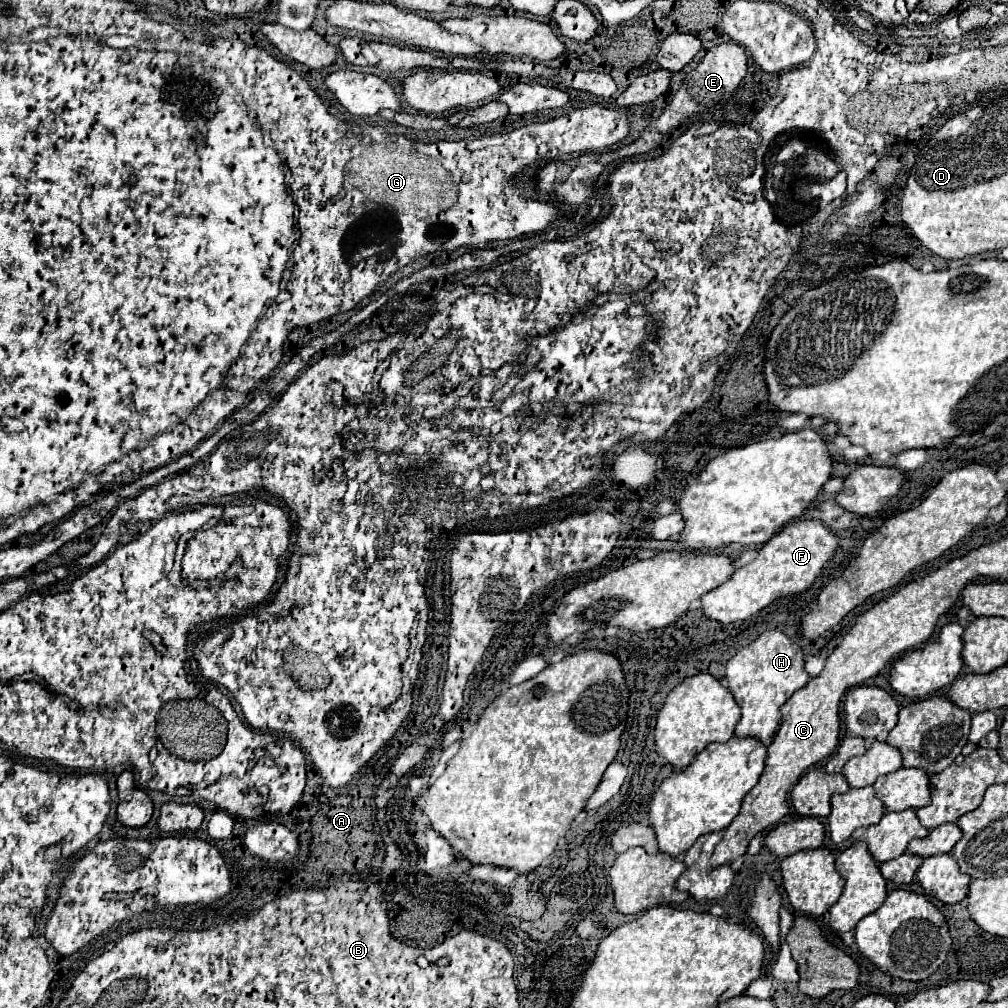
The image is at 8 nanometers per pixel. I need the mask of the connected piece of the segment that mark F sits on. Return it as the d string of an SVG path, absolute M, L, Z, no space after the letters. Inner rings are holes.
M796 520L794 524L786 524L758 550L758 556L750 564L736 570L730 580L700 598L702 614L708 620L720 624L748 620L778 596L798 594L806 590L822 574L822 566L834 556L834 550L838 548L836 540L838 538L834 536L834 532L824 528L820 520ZM828 538L834 540L828 544Z

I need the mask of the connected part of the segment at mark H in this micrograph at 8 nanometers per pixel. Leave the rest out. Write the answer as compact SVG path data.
M768 630L728 660L726 680L736 704L742 710L742 718L736 726L734 736L756 736L764 746L770 746L780 724L780 706L796 690L806 686L810 676L804 672L802 648L792 642L784 632Z

